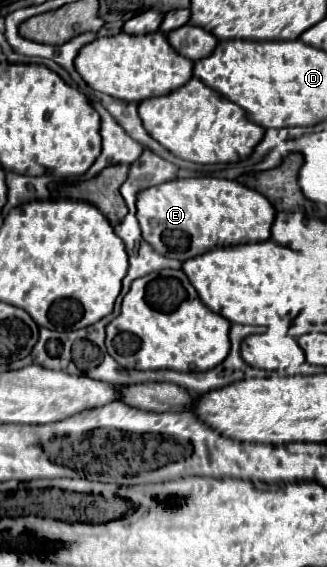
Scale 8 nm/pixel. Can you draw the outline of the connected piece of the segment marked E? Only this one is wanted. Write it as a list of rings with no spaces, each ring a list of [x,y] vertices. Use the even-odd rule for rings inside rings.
[[[196,177],[174,179],[138,193],[138,221],[142,237],[154,247],[154,251],[188,261],[214,247],[258,243],[270,239],[270,227],[276,211],[270,201],[254,189],[240,185],[238,181]]]

